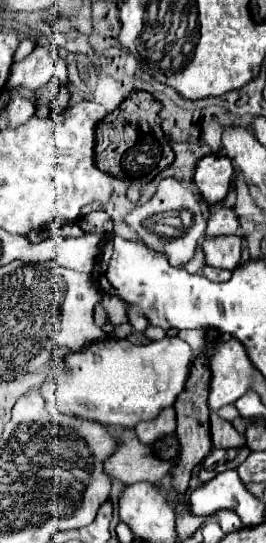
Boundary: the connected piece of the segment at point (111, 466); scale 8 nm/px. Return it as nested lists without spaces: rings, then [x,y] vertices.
[[[126,429],[118,437],[120,449],[106,461],[106,471],[120,479],[124,485],[132,485],[138,481],[158,483],[166,475],[172,473],[174,461],[162,461],[150,453],[150,447],[144,445],[134,429]]]

